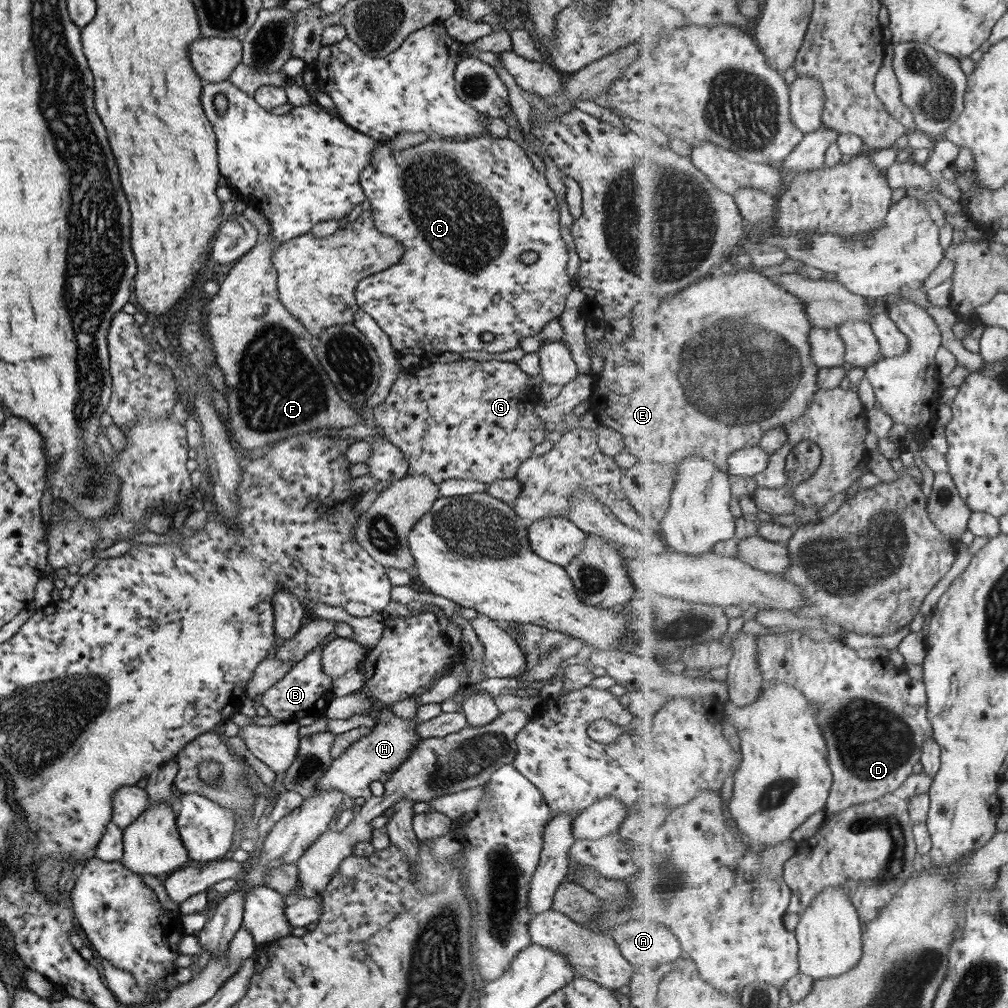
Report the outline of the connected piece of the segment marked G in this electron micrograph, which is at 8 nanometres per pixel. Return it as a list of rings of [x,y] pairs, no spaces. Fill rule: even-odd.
[[[461,358],[448,363],[433,361],[426,367],[421,368],[407,367],[399,372],[387,397],[375,408],[372,408],[372,418],[379,430],[381,430],[381,434],[403,453],[405,460],[408,462],[407,473],[410,475],[429,477],[435,484],[439,484],[441,481],[448,480],[449,478],[474,480],[483,484],[492,483],[497,479],[511,479],[514,478],[519,463],[529,458],[533,447],[537,446],[544,439],[545,430],[543,429],[543,423],[537,418],[534,411],[535,405],[542,402],[542,400],[539,394],[534,393],[532,389],[528,389],[525,386],[527,379],[527,375],[519,370],[516,363],[496,361],[495,359],[475,361]]]

